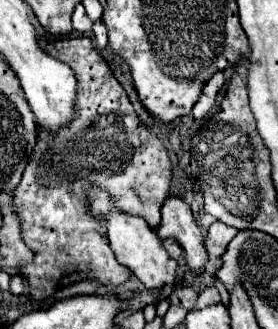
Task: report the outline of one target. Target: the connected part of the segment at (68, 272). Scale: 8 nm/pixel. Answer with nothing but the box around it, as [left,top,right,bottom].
[16,37,172,301]

